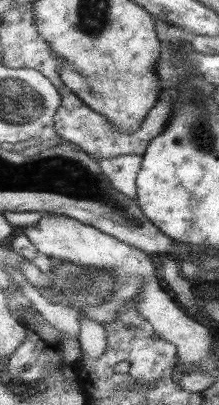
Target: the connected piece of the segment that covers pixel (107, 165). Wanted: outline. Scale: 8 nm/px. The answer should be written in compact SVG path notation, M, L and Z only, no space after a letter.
M119 155L115 158L96 159L104 175L110 177L110 183L114 189L124 193L137 201L137 175L141 171L141 163L144 161L140 155Z

